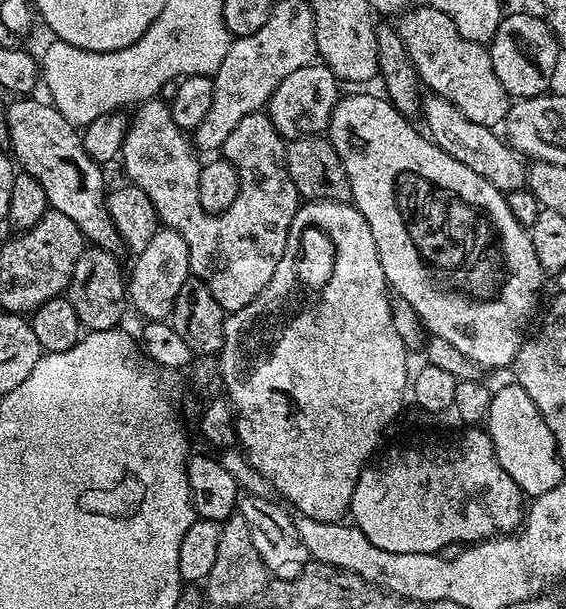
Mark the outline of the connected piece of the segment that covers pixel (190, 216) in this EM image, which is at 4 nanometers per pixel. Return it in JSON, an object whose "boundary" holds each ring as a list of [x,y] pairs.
{"boundary":[[[159,98],[142,103],[131,116],[121,153],[123,170],[127,173],[126,181],[132,186],[141,188],[145,196],[153,204],[160,223],[169,229],[175,229],[185,238],[188,244],[190,273],[199,278],[213,292],[213,300],[221,304],[224,312],[240,310],[256,298],[273,280],[273,272],[277,272],[277,264],[285,252],[285,244],[289,240],[289,228],[293,224],[293,216],[297,216],[301,199],[293,180],[289,176],[281,155],[285,150],[285,139],[277,132],[273,120],[265,112],[253,113],[238,121],[237,128],[225,139],[221,154],[237,168],[239,191],[229,204],[229,208],[220,214],[210,214],[201,208],[197,185],[200,184],[200,159],[195,153],[194,145],[188,131],[183,130],[173,120],[170,105]]]}

